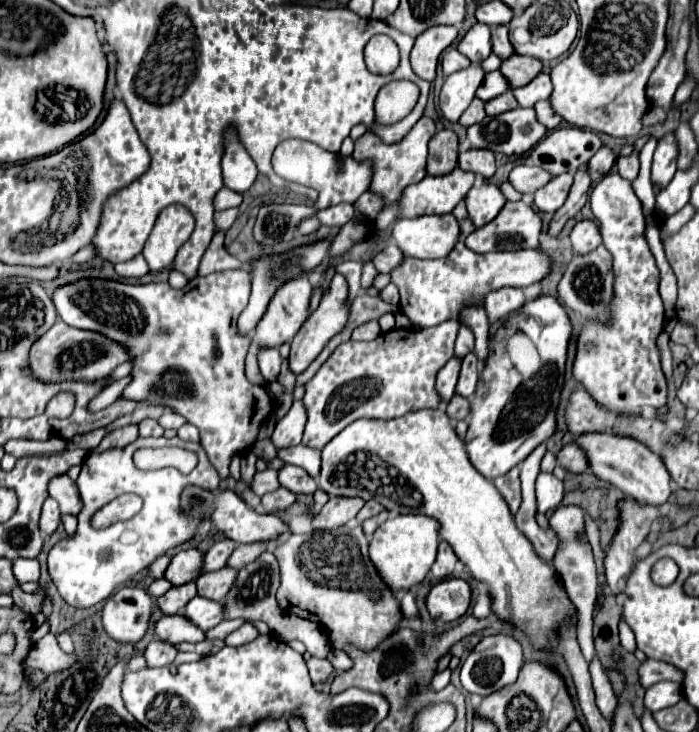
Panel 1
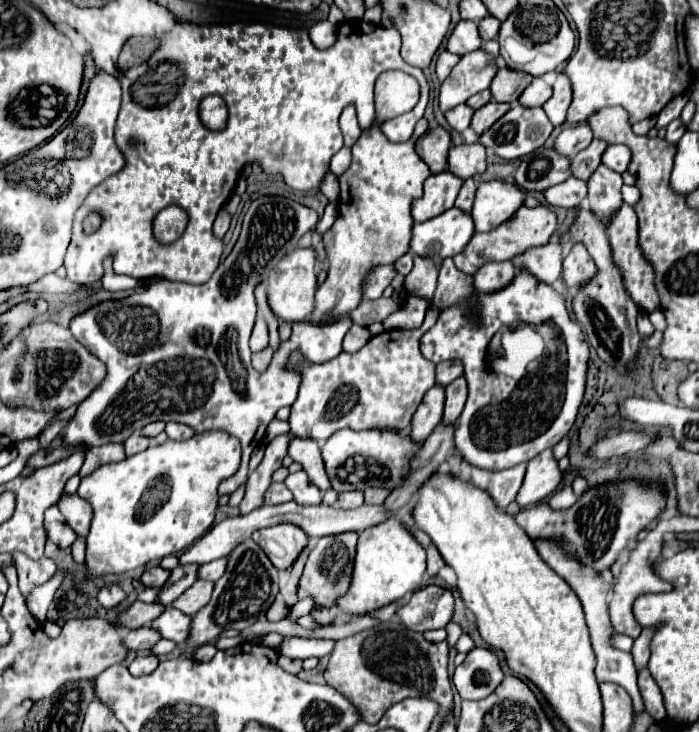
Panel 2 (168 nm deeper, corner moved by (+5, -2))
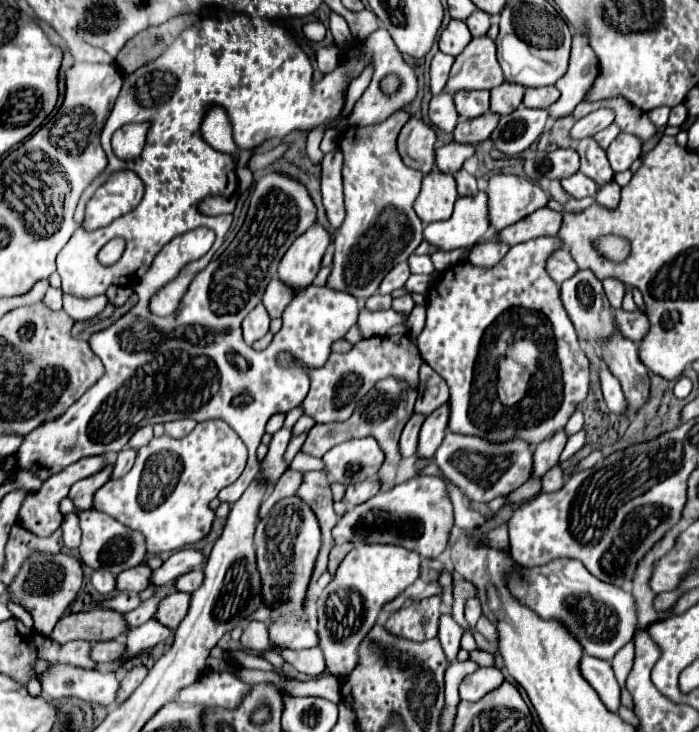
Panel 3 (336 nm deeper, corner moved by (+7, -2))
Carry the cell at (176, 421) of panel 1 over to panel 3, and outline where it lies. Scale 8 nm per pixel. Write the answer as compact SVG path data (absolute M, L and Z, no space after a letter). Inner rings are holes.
M141 427L131 439L129 439L129 447L133 447L133 449L141 449L143 445L147 445L149 441L153 439L153 427Z

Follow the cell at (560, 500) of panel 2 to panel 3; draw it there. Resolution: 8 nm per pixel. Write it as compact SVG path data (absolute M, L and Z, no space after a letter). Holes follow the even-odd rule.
M557 463L555 467L551 467L551 469L543 475L543 491L545 491L545 493L551 493L551 491L559 489L563 483L565 483L565 479L563 479L563 469L561 469L559 463Z

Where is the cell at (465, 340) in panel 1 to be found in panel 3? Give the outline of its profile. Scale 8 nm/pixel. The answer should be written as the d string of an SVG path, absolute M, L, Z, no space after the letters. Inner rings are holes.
M423 363L419 369L419 397L415 403L415 413L431 415L437 407L449 401L449 389L445 387L443 379Z

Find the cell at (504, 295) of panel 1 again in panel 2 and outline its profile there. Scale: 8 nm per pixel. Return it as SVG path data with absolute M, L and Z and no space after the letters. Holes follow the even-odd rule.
M499 261L499 263L485 263L475 275L475 289L479 289L485 295L491 295L495 291L501 291L515 279L515 269L511 267L511 261Z

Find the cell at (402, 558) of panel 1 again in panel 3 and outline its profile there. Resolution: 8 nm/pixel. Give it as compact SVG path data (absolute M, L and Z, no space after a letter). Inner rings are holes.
M393 545L355 547L339 565L333 581L323 589L317 601L317 637L325 655L327 669L333 677L343 679L359 663L359 645L377 625L379 611L385 603L401 595L419 577L421 557L415 551Z

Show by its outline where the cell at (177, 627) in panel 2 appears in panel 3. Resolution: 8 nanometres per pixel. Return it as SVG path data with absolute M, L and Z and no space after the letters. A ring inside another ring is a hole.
M149 619L149 623L143 623L141 627L135 627L133 631L127 633L127 643L125 643L125 653L119 657L119 661L131 661L135 659L141 651L151 649L171 637L171 631L167 627L161 627L155 619Z

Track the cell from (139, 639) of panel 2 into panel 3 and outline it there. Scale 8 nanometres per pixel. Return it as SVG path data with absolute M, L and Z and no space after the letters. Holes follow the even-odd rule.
M101 641L91 645L91 659L95 663L111 663L125 651L125 645L119 641Z

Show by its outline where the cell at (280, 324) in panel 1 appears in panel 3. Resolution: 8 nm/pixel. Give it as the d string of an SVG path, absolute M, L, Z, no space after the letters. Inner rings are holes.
M321 225L309 227L303 235L295 239L295 243L281 259L279 277L295 289L305 289L307 285L311 285L321 267L321 259L329 243L331 235L325 227Z

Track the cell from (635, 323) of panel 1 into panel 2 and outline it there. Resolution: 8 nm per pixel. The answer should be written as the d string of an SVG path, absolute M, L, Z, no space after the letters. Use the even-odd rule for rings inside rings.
M599 165L599 169L591 175L587 185L589 185L589 195L587 195L589 209L607 227L623 205L623 195L621 195L623 179L619 173Z

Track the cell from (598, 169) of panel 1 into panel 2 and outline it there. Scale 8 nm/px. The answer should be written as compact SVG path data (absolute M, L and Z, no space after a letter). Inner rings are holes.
M609 145L601 155L601 163L617 173L623 173L627 169L629 159L631 159L631 151L625 145Z

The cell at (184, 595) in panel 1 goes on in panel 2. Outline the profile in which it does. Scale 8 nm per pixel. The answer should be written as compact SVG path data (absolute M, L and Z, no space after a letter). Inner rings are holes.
M135 601L133 607L123 613L119 617L119 625L121 627L127 627L127 629L137 629L137 627L145 627L145 625L151 625L153 619L157 619L167 607L163 603L143 603L143 601Z

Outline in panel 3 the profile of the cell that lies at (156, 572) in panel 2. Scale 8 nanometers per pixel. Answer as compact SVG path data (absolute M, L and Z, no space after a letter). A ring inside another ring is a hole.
M139 565L133 569L127 569L117 575L117 591L127 591L127 593L141 593L143 589L149 587L149 575L151 569L147 565Z

